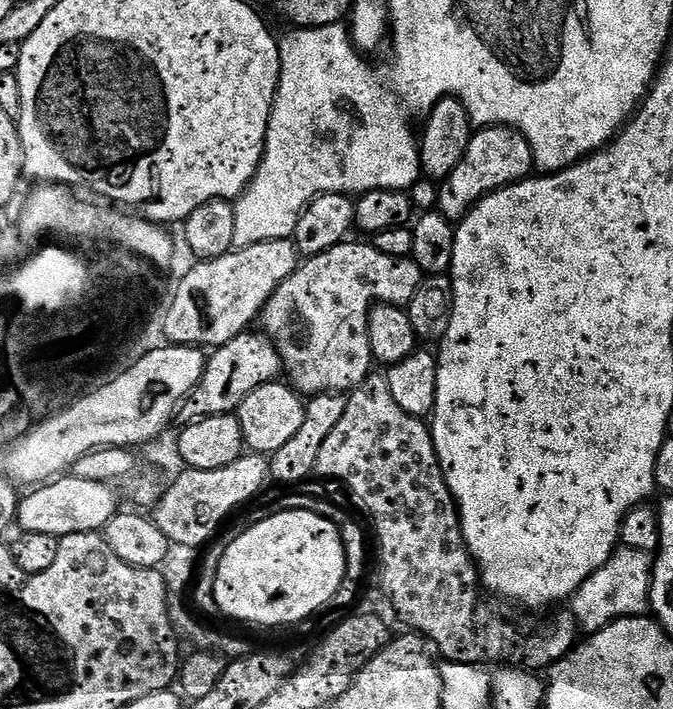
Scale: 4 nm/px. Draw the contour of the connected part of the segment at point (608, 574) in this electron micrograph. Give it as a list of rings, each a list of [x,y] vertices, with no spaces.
[[[617,547],[611,558],[593,576],[586,578],[586,582],[582,582],[580,589],[571,598],[570,611],[579,631],[591,634],[615,620],[645,615],[650,608],[653,563],[649,553]]]

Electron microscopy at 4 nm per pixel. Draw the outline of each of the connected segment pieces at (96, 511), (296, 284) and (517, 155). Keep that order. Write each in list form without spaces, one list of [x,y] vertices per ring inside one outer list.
[[[65,474],[43,486],[37,487],[20,501],[18,524],[24,532],[69,536],[83,532],[100,532],[108,519],[118,511],[116,496],[111,487],[100,482],[90,482],[71,474]]]
[[[345,242],[317,256],[309,256],[274,290],[258,317],[263,335],[271,340],[280,356],[287,383],[297,393],[311,398],[323,392],[351,393],[373,371],[374,361],[368,337],[368,314],[375,304],[406,306],[425,280],[424,272],[411,258],[394,259],[382,254],[371,243]]]
[[[503,126],[481,128],[473,131],[472,141],[462,162],[458,162],[458,166],[448,175],[448,179],[439,185],[436,208],[448,220],[459,222],[479,200],[508,184],[517,184],[519,180],[529,179],[533,172],[530,142],[526,142],[521,132]]]

